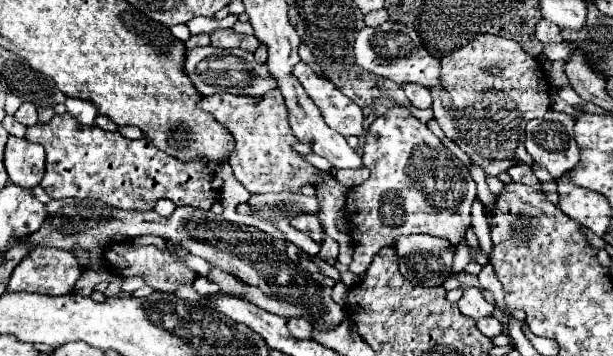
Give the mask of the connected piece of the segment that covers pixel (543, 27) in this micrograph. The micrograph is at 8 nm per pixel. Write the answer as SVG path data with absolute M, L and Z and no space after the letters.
M540 20L540 24L536 26L536 38L544 44L556 44L556 42L562 42L562 36L560 36L560 28L556 24L550 24L548 20Z

